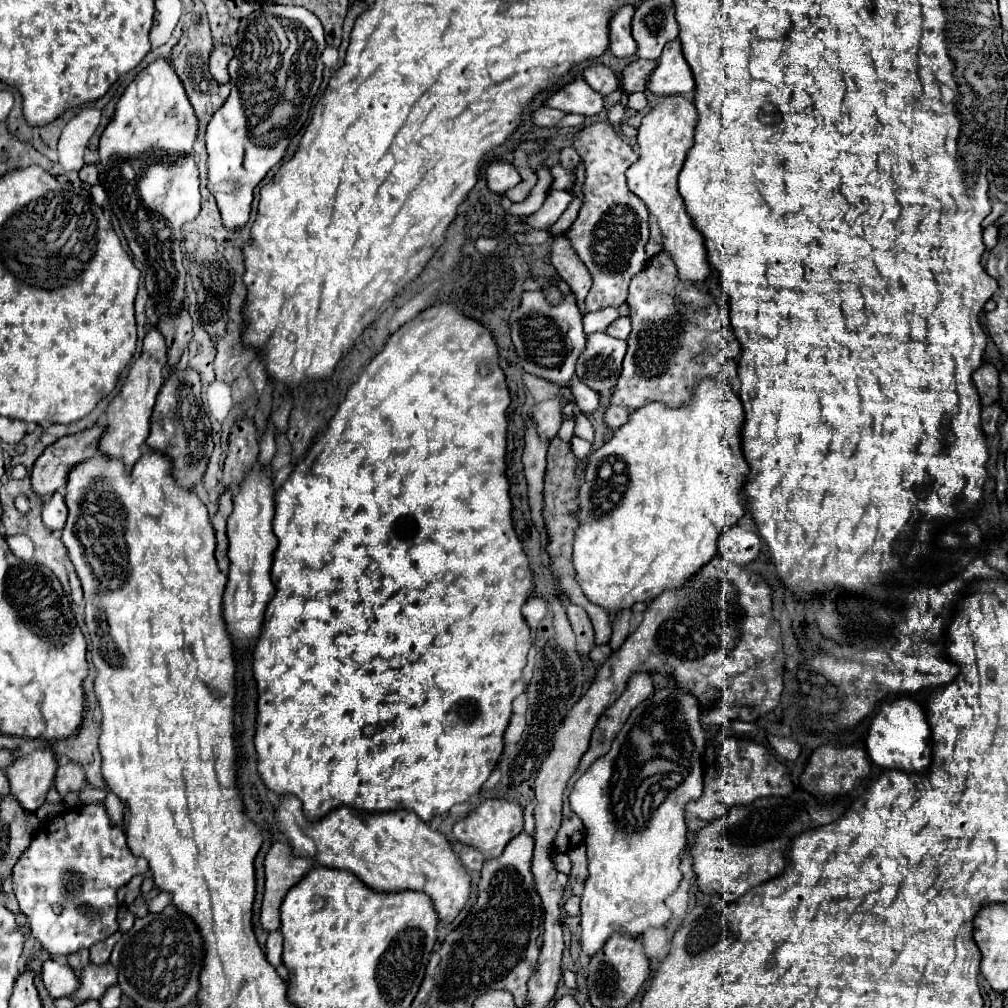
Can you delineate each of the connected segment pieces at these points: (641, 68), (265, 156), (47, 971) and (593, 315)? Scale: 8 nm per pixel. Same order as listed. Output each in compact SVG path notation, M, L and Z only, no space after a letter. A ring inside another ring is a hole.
M635 60L623 70L623 90L627 94L631 92L643 92L647 88L647 80L651 72L657 68L657 62L653 60Z
M265 6L261 10L255 10L253 14L241 20L237 38L239 44L235 48L235 56L229 62L229 74L233 84L231 94L225 100L225 104L213 114L207 126L207 152L209 152L207 188L215 196L223 224L227 228L239 228L247 224L253 202L253 188L283 158L289 140L305 126L313 98L321 84L321 72L323 72L321 52L325 48L323 26L319 18L301 6L269 6L269 8ZM291 50L295 50L293 56L289 54Z
M47 960L43 964L43 984L51 998L73 996L73 992L79 988L79 974L69 964Z
M603 308L597 312L587 312L583 316L583 324L585 324L585 332L593 334L599 330L607 330L607 326L619 316L619 312L615 308Z

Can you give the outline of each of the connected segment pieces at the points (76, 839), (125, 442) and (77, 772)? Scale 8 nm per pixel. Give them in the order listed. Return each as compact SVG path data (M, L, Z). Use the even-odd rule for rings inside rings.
M85 804L85 806L75 806L59 816L55 816L51 822L43 824L37 834L33 836L29 848L23 852L19 862L13 868L13 890L19 900L21 912L29 918L29 928L31 934L41 942L41 946L51 952L51 954L73 954L81 948L91 948L93 944L105 940L111 936L119 926L117 926L117 890L137 874L147 874L149 872L149 862L145 858L133 856L131 850L125 844L125 832L123 826L113 824L105 804ZM79 904L89 904L93 910L99 914L93 916L83 916L79 914L77 906Z
M149 326L145 340L143 340L143 350L141 358L131 366L127 382L121 386L121 392L117 398L113 398L107 406L107 432L99 442L101 452L107 456L121 456L125 466L131 470L133 464L141 456L141 448L145 438L149 436L149 418L151 410L155 406L155 398L159 394L159 388L163 384L163 366L167 364L167 348L165 348L165 338L159 332L157 326Z
M67 762L57 768L55 786L61 796L65 796L67 792L81 792L85 788L85 784L87 784L87 778L85 778L85 770L81 764Z

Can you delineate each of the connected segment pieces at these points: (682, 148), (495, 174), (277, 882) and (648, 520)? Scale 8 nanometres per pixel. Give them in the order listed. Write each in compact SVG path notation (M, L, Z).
M665 96L641 122L637 142L639 142L639 160L627 170L627 182L633 194L637 194L657 216L657 224L665 238L663 248L669 252L673 262L679 268L681 280L703 282L709 276L707 248L703 234L697 232L693 218L687 214L683 198L677 190L677 176L685 162L687 150L693 146L693 134L697 126L697 110L689 96Z
M497 162L487 168L487 186L495 194L505 194L507 190L515 188L519 182L521 182L521 176L511 164Z
M275 842L265 856L265 894L261 906L261 926L265 932L279 930L279 906L287 890L297 884L315 862L311 858L295 858L289 844Z
M699 380L685 406L669 408L649 402L629 414L629 420L595 452L579 486L579 528L575 530L573 566L585 596L615 614L635 602L653 600L659 592L679 588L717 554L717 538L745 514L741 486L747 462L741 454L739 430L743 406L723 380Z

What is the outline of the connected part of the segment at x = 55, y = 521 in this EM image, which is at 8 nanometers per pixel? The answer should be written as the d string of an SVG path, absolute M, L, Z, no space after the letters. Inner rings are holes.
M55 492L45 504L43 504L43 524L49 530L63 530L67 520L67 506L63 500L63 494Z

